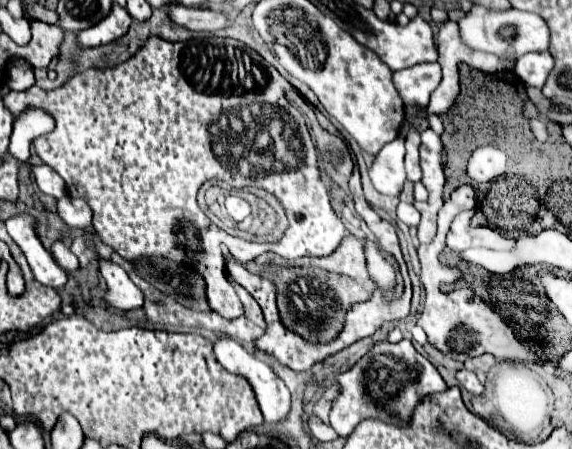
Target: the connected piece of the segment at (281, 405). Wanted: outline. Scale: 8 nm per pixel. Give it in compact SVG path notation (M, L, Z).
M223 336L223 338L215 340L213 350L215 350L215 356L217 356L219 364L221 364L227 372L231 372L231 374L241 374L241 376L245 376L245 378L249 380L249 384L251 384L253 390L255 390L259 408L261 408L267 424L277 424L277 422L281 422L281 420L287 418L289 408L291 408L289 388L287 388L285 382L273 372L273 368L269 366L267 360L259 358L257 354L249 354L237 340L233 340L233 338L229 338L229 336Z

